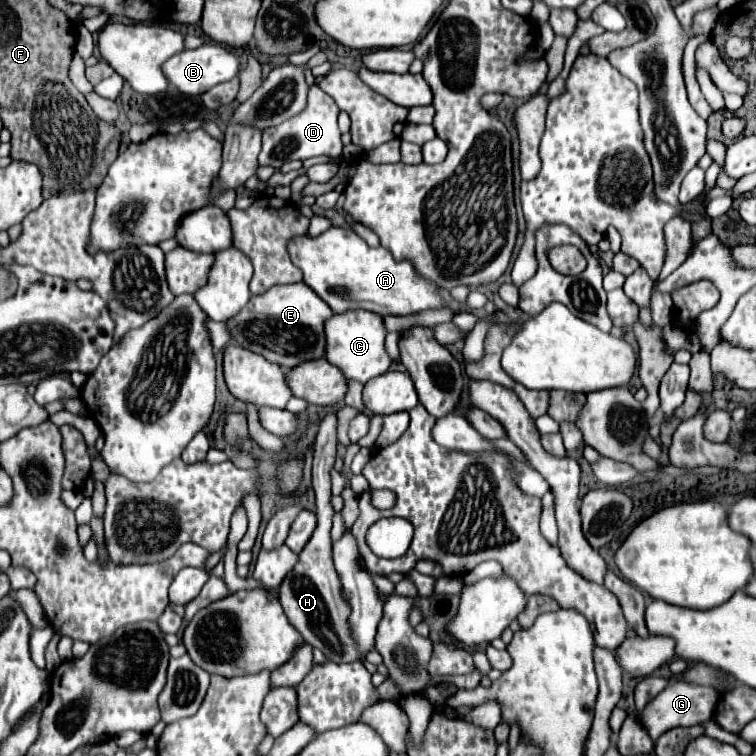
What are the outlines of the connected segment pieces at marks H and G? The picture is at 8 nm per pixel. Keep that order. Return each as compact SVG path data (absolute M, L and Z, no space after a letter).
M331 413L321 421L317 439L315 439L315 455L313 455L313 491L315 491L315 503L317 503L317 527L303 547L303 551L297 555L295 567L285 575L283 583L279 585L279 601L289 617L289 621L301 631L305 643L311 647L317 647L325 653L329 661L335 663L351 663L357 661L359 655L353 647L353 639L349 639L349 627L345 627L345 615L349 615L349 607L345 607L345 599L341 599L341 585L337 583L337 573L333 571L333 559L331 559L331 519L333 519L333 507L331 507L331 479L329 469L335 463L335 437L337 417Z
M675 681L669 687L665 687L643 711L643 723L647 725L647 731L653 739L659 739L665 731L673 729L673 727L691 727L691 725L699 725L703 721L709 721L713 717L715 705L717 705L719 693L713 687L701 687L701 685L693 685L689 681Z

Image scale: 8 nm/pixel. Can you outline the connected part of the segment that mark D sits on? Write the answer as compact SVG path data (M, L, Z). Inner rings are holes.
M317 85L309 89L309 103L305 111L285 123L281 127L271 127L263 133L263 149L259 153L259 165L269 165L273 169L279 169L287 159L299 159L305 161L309 157L331 157L331 159L343 159L343 145L339 139L339 127L337 127L337 115L339 107L337 103L321 91Z

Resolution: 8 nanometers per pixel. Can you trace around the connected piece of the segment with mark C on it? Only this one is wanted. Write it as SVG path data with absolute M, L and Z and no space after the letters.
M345 311L345 315L333 315L329 323L325 323L327 335L327 355L325 359L341 371L345 371L347 379L355 379L359 383L367 383L373 377L379 377L389 371L393 359L385 351L387 329L383 317L369 311Z

